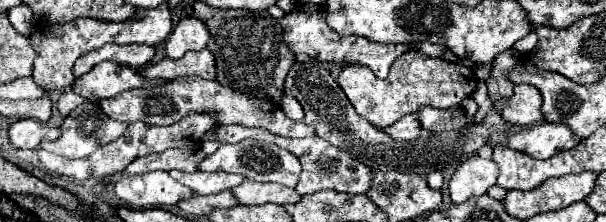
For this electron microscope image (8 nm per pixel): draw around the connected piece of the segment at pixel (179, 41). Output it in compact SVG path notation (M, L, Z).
M182 18L174 32L166 40L166 54L170 58L182 58L190 50L200 50L208 44L210 30L198 18Z

